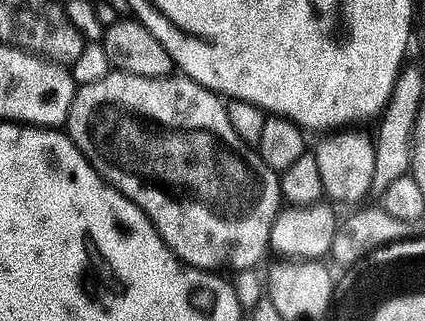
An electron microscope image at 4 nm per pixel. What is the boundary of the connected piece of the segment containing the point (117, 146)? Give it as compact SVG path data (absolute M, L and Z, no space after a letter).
M113 70L111 75L102 77L102 81L94 85L86 85L77 90L72 108L68 114L66 134L74 141L83 155L88 159L88 164L114 188L121 191L130 202L138 205L138 209L144 211L145 217L156 226L156 232L162 237L164 244L178 256L188 267L198 268L200 271L218 273L222 269L232 271L246 271L258 266L270 251L271 233L275 221L284 207L283 182L281 176L270 169L262 161L259 152L245 144L234 131L228 116L228 108L225 100L208 91L202 85L198 85L187 77L169 77L166 79L151 79L150 77L134 77L125 71Z

